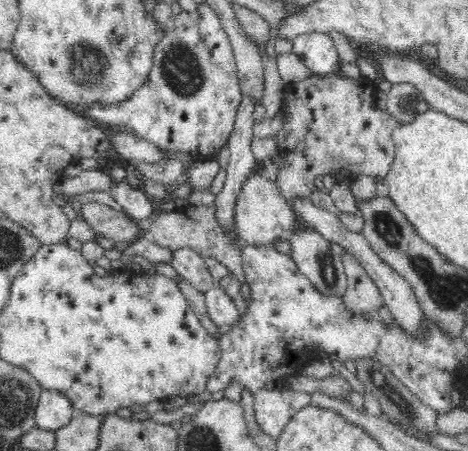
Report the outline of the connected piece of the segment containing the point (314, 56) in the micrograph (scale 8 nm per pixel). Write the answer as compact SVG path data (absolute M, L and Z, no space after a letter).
M327 33L300 34L292 41L292 52L303 61L303 64L313 72L313 75L329 75L338 70L338 42Z

